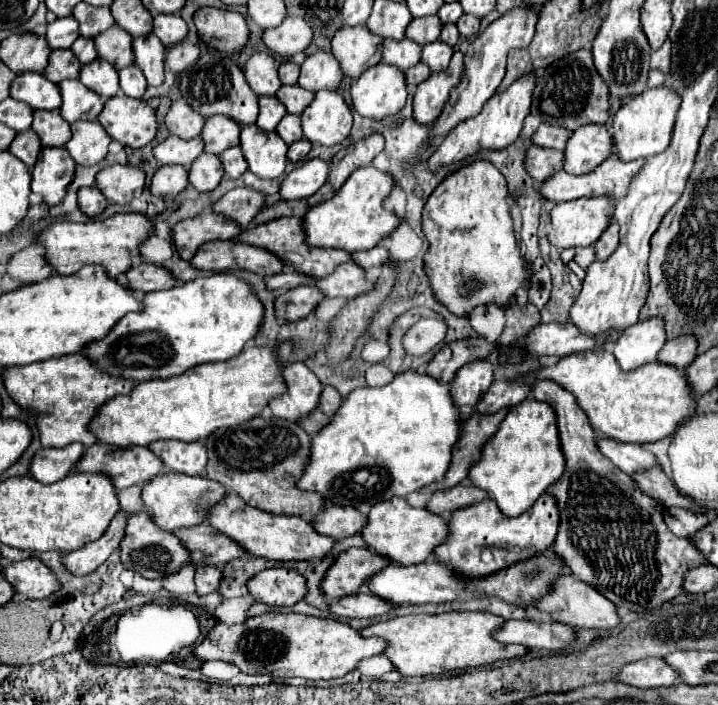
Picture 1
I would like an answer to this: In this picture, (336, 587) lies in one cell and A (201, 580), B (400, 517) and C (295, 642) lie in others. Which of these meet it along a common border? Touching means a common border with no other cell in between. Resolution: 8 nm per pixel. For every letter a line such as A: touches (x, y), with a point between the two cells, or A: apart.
A: apart
B: touches (380, 553)
C: apart

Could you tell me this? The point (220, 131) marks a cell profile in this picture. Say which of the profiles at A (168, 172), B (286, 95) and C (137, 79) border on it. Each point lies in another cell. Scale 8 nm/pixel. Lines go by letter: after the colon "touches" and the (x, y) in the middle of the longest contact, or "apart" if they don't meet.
A: apart
B: apart
C: apart

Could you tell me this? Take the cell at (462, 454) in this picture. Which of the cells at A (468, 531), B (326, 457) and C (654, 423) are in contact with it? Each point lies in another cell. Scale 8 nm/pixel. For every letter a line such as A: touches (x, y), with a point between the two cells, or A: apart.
A: apart
B: touches (451, 457)
C: apart

